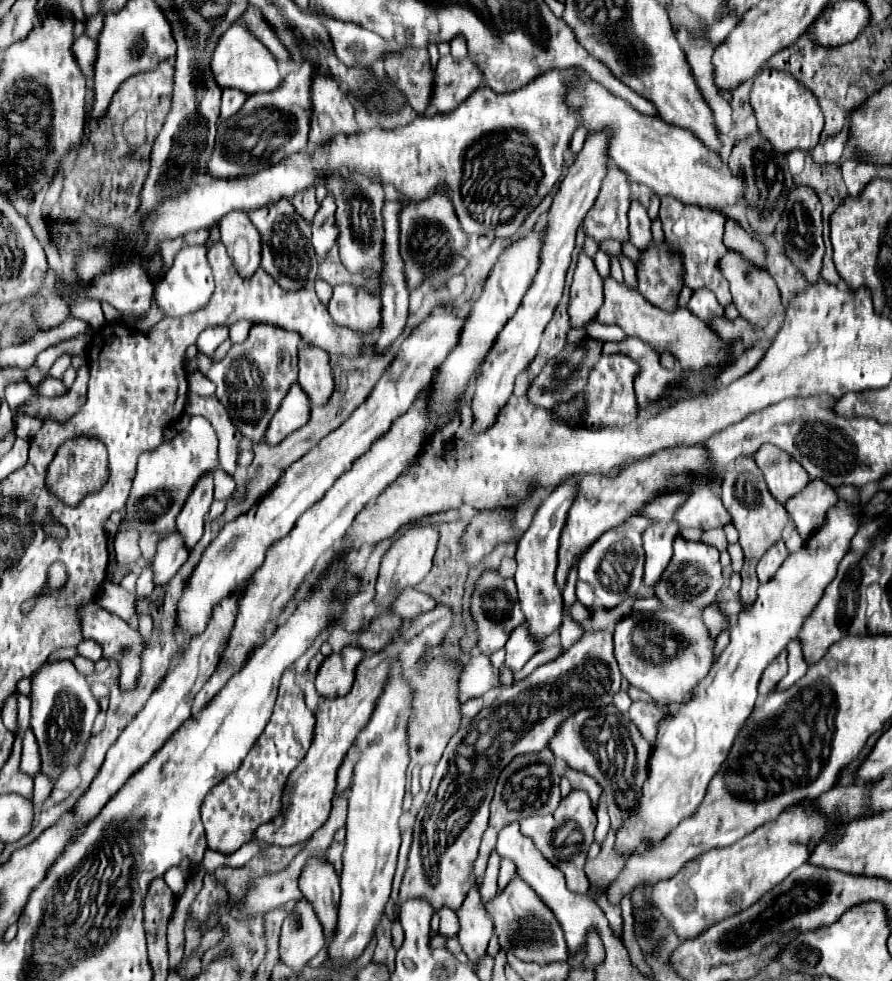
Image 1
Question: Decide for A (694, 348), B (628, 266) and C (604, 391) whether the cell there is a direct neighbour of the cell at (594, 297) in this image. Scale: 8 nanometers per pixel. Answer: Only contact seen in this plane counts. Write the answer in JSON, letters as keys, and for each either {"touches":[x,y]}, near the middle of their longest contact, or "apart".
{"A":{"touches":[603,297]},"B":"apart","C":"apart"}

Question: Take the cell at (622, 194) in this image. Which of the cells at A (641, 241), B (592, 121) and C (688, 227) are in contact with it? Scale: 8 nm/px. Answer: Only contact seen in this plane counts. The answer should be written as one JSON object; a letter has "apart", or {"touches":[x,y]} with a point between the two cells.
{"A":{"touches":[627,220]},"B":{"touches":[621,169]},"C":"apart"}

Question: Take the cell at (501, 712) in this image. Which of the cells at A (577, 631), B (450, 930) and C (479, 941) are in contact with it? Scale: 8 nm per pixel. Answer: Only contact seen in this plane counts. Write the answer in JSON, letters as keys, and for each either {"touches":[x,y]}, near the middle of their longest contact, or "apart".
{"A":{"touches":[575,642]},"B":{"touches":[448,908]},"C":{"touches":[464,897]}}

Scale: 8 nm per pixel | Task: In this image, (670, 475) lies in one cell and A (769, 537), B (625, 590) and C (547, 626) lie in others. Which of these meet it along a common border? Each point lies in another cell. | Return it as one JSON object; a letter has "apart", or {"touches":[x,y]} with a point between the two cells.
{"A":{"touches":[721,482]},"B":{"touches":[605,532]},"C":{"touches":[560,535]}}

